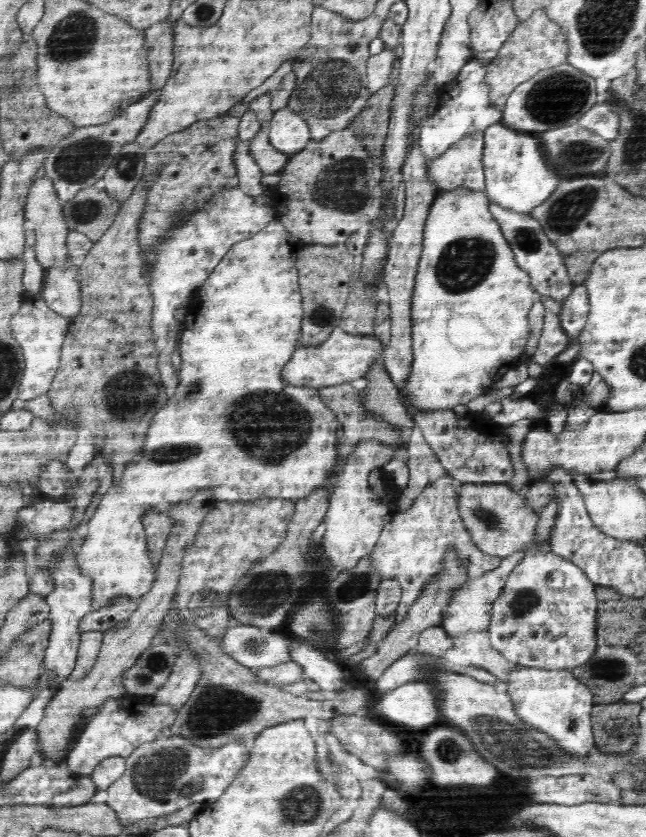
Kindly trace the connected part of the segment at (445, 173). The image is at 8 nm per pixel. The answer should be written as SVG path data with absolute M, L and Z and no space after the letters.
M472 132L429 161L427 179L435 187L436 194L456 188L474 192L485 190L483 146L484 134Z

